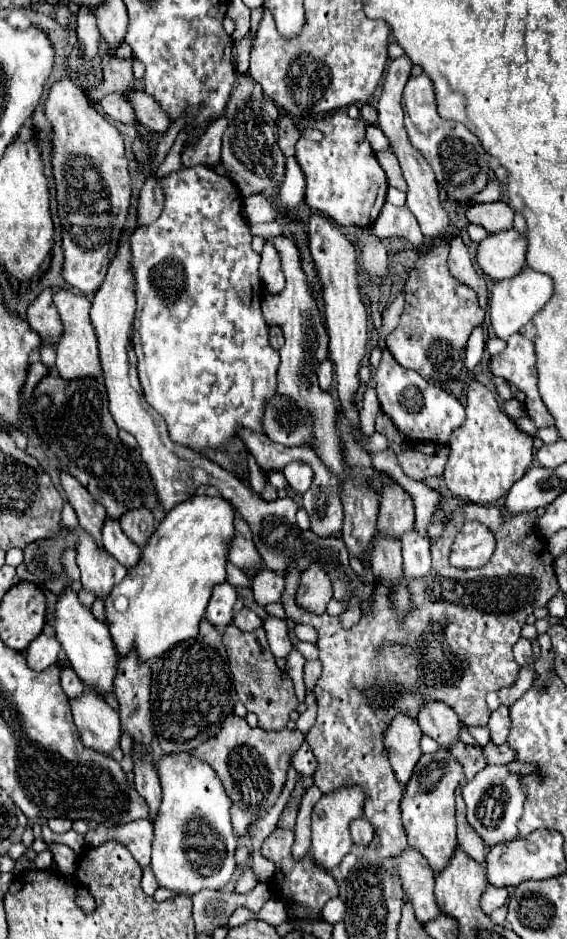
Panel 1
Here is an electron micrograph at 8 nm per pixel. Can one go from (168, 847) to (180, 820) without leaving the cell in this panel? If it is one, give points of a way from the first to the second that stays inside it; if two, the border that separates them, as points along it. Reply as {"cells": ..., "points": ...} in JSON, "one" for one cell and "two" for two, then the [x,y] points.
{"cells":"one","points":[[170,832]]}

